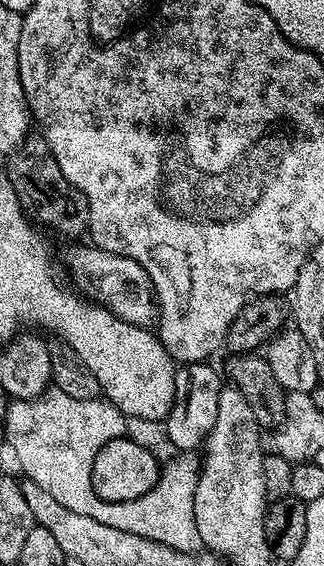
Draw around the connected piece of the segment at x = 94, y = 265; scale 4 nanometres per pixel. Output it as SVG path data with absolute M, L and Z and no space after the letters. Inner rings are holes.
M80 244L69 245L72 247L65 252L64 258L62 254L71 285L89 302L106 307L114 316L126 320L126 324L152 330L160 320L160 305L156 303L156 289L152 286L146 268L138 264L138 260L130 260L130 256L118 256L91 244L76 245Z

